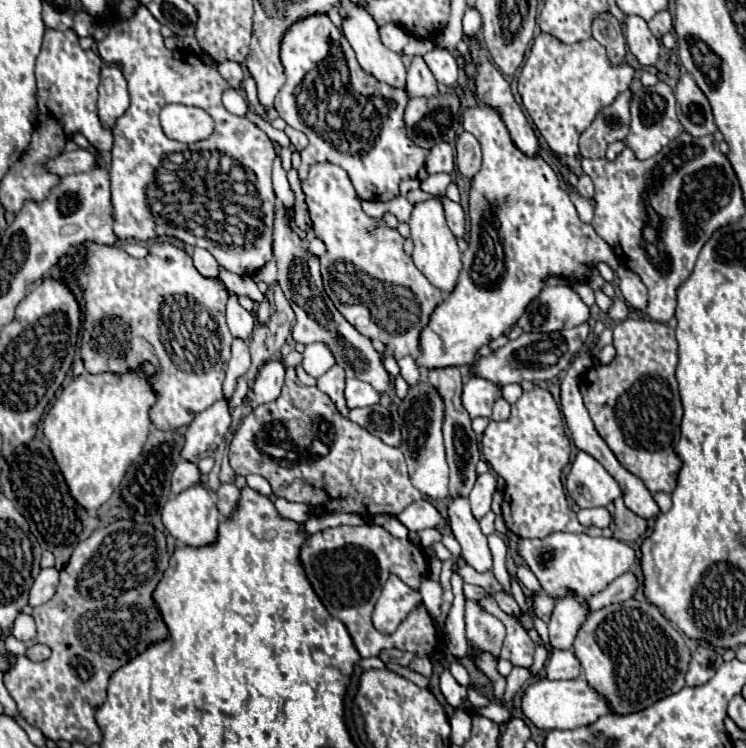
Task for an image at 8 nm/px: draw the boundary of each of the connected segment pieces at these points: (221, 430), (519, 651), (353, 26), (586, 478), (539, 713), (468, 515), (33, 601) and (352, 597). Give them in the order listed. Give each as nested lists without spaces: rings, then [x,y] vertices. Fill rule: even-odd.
[[[220,399],[188,425],[186,431],[186,445],[182,449],[182,459],[196,461],[202,455],[208,455],[216,451],[216,447],[222,443],[224,435],[230,427],[230,413],[228,413],[228,401]]]
[[[492,595],[480,599],[478,603],[480,603],[480,607],[484,611],[488,611],[494,617],[498,617],[506,627],[506,637],[504,637],[504,647],[500,651],[500,659],[508,659],[516,667],[530,667],[532,659],[534,659],[534,643],[528,637],[528,633],[522,627],[522,623],[516,617],[506,615],[498,607],[498,603],[496,603],[496,599]]]
[[[352,5],[350,11],[348,11],[348,19],[344,21],[344,37],[348,39],[348,43],[352,45],[354,53],[356,53],[356,59],[358,63],[362,65],[362,69],[366,73],[370,73],[372,77],[376,77],[378,81],[382,83],[388,83],[390,87],[398,87],[398,89],[404,89],[406,87],[406,67],[400,59],[398,53],[394,51],[388,51],[388,47],[382,45],[380,37],[378,37],[378,25],[376,21],[358,5]]]
[[[578,451],[572,461],[566,489],[578,507],[606,507],[622,495],[616,479],[584,451]]]
[[[540,679],[532,683],[522,699],[522,713],[540,729],[576,729],[588,723],[594,723],[598,717],[608,713],[608,703],[588,687],[584,679],[570,681],[550,681]]]
[[[450,499],[448,523],[462,547],[464,561],[478,573],[492,569],[492,553],[488,549],[486,535],[480,531],[480,525],[470,511],[468,499]]]
[[[48,567],[48,569],[42,569],[32,585],[32,591],[30,591],[30,605],[32,607],[38,607],[42,605],[44,601],[50,601],[56,593],[56,585],[58,585],[58,571],[56,567]]]
[[[374,523],[360,527],[338,525],[310,535],[300,549],[300,563],[312,589],[316,591],[328,613],[346,625],[362,657],[376,657],[382,649],[392,647],[426,657],[428,651],[434,651],[438,647],[438,631],[424,605],[409,613],[398,626],[396,635],[384,635],[372,625],[372,609],[390,573],[396,573],[414,589],[418,589],[420,583],[428,577],[428,561],[420,547],[410,539],[396,539]]]

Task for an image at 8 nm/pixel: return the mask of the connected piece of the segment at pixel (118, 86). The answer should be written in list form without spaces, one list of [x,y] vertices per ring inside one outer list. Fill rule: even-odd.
[[[110,63],[102,67],[102,81],[100,81],[100,97],[98,97],[98,113],[106,127],[114,127],[116,119],[128,109],[130,95],[126,79],[118,65]]]

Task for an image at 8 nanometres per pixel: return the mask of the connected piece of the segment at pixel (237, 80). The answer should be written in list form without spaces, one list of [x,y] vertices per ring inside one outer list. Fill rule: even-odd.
[[[224,61],[218,65],[218,73],[224,77],[224,81],[232,87],[238,89],[242,83],[242,67],[234,61]]]

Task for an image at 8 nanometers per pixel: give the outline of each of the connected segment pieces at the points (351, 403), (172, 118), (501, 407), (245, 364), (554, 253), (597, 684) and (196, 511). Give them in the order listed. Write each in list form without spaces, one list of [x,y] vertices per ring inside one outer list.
[[[346,379],[344,395],[348,409],[374,405],[380,401],[380,393],[370,383],[358,379]]]
[[[168,104],[160,113],[160,124],[165,135],[180,143],[196,143],[212,135],[214,123],[210,115],[198,107]]]
[[[498,397],[496,403],[494,403],[492,419],[494,419],[494,421],[504,421],[504,419],[508,419],[508,415],[510,415],[510,405],[508,405],[508,401],[506,401],[504,397]]]
[[[234,339],[232,343],[232,357],[228,361],[228,369],[226,369],[226,379],[224,379],[224,399],[230,399],[232,393],[236,391],[236,381],[238,377],[246,375],[250,367],[250,351],[246,341],[242,339]]]
[[[486,105],[462,109],[462,125],[472,133],[482,147],[482,167],[472,177],[468,217],[470,217],[470,239],[468,249],[462,253],[462,271],[456,289],[448,295],[432,313],[428,327],[420,335],[422,355],[416,357],[418,365],[426,369],[450,367],[450,365],[472,365],[476,349],[490,343],[492,339],[508,333],[528,303],[544,289],[546,277],[566,277],[576,281],[590,281],[592,269],[598,263],[606,263],[610,269],[618,269],[618,259],[608,243],[598,237],[592,225],[582,223],[568,191],[560,187],[560,179],[554,169],[540,155],[524,155],[510,139],[508,129],[500,115]]]
[[[628,599],[624,603],[608,605],[596,613],[590,613],[584,625],[576,635],[576,657],[582,661],[586,681],[608,699],[614,713],[636,713],[652,703],[680,691],[684,683],[684,675],[690,663],[690,649],[684,637],[672,627],[672,623],[648,601]]]
[[[192,485],[186,491],[174,495],[162,511],[162,521],[166,525],[166,529],[180,539],[180,543],[190,545],[190,547],[204,547],[204,545],[212,545],[216,541],[218,535],[218,525],[220,525],[220,513],[216,509],[214,499],[210,497],[210,493],[206,491],[206,487],[202,485]]]

